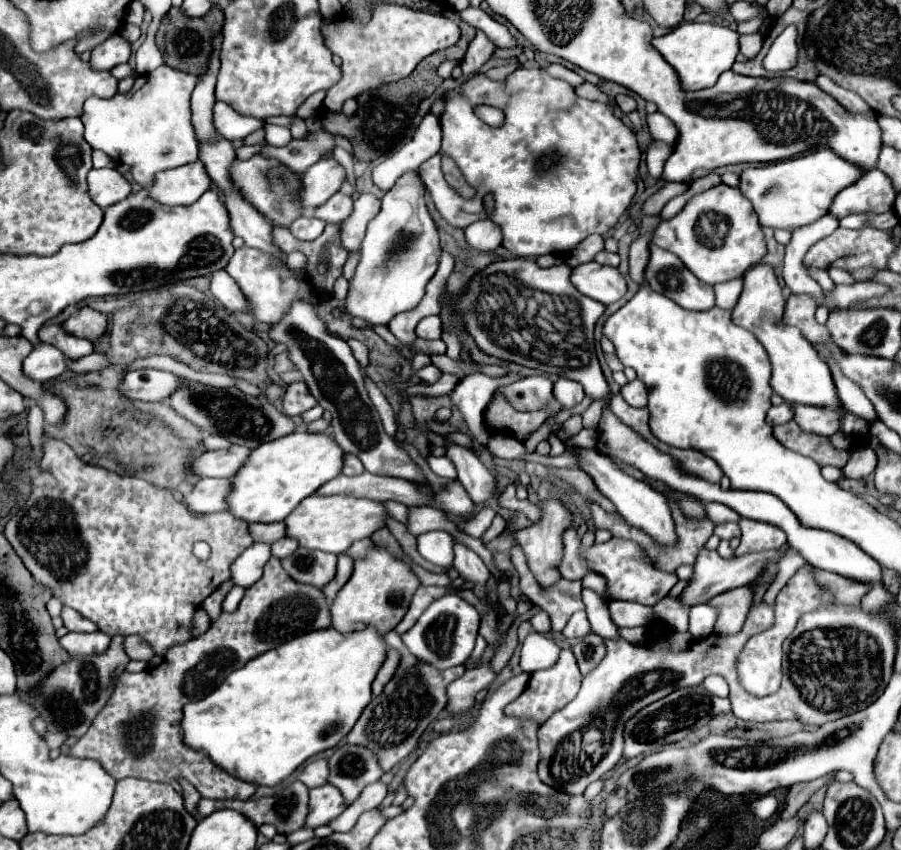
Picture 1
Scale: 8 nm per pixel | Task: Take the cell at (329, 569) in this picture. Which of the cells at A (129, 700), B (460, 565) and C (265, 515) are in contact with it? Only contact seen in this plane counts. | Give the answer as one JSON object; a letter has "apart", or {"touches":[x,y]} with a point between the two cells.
{"A":{"touches":[295,579]},"B":"apart","C":"apart"}

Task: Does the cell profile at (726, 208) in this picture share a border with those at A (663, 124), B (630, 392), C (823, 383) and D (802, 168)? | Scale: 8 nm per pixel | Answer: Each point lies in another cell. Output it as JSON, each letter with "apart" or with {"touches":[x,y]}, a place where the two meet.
{"A":"apart","B":"apart","C":{"touches":[750,268]},"D":{"touches":[752,206]}}

